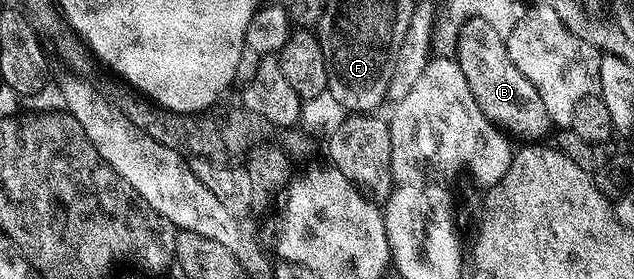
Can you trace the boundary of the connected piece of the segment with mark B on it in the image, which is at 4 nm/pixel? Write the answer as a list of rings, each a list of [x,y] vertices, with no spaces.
[[[471,18],[460,28],[455,44],[455,60],[458,69],[466,77],[479,109],[494,126],[510,136],[518,135],[525,139],[521,141],[544,140],[541,138],[549,131],[550,108],[545,106],[531,81],[527,81],[527,77],[523,77],[523,73],[515,69],[515,63],[507,53],[503,35],[488,18]]]

